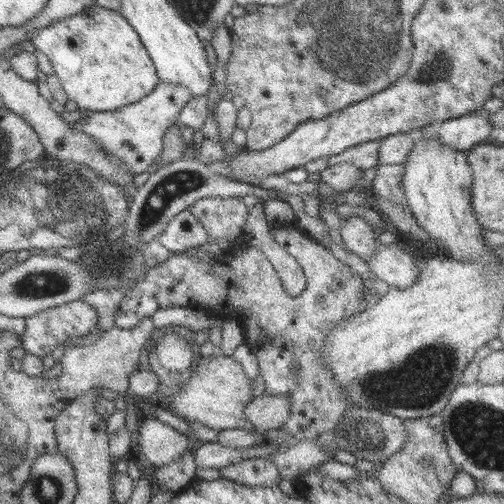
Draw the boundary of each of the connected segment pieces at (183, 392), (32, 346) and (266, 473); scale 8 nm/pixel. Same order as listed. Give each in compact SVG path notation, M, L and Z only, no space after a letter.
M206 356L200 358L193 367L193 375L179 386L177 392L169 394L168 406L176 415L186 420L200 422L212 430L243 428L255 430L250 421L246 421L245 410L253 401L253 382L244 372L242 365L231 356Z
M72 301L61 304L26 318L25 332L21 335L20 346L30 354L49 360L51 352L68 337L78 338L94 332L99 314L86 302Z
M245 458L219 470L223 478L248 487L272 487L281 482L278 468L264 458Z

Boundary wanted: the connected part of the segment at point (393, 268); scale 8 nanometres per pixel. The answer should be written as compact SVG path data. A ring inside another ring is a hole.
M398 243L382 246L366 263L376 278L394 288L410 288L420 275L420 267L415 259L401 251Z

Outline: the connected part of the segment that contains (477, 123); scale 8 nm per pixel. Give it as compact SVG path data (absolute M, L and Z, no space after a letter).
M468 113L437 125L436 133L442 144L468 152L473 146L491 141L493 128L488 115Z

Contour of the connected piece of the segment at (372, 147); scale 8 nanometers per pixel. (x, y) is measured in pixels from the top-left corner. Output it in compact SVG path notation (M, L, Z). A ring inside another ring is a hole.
M367 141L344 149L336 156L327 158L327 168L336 164L348 163L352 169L366 170L375 168L379 163L380 141Z

